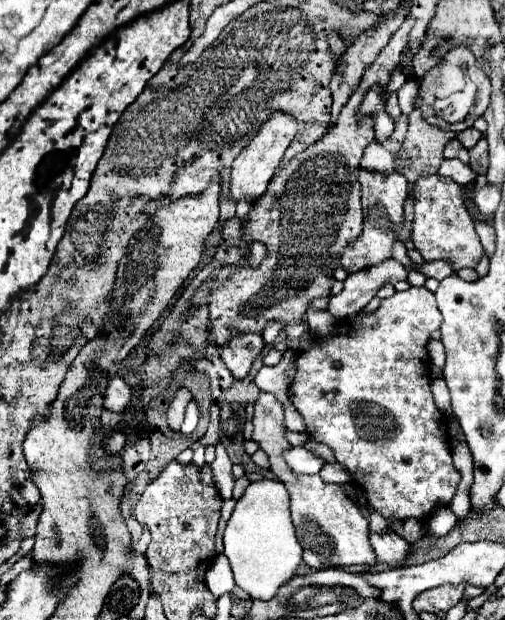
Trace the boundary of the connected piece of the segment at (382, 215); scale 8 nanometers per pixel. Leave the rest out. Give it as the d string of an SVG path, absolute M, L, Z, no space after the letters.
M360 170L360 186L362 186L362 210L364 210L364 232L362 236L346 248L340 264L349 274L363 270L372 265L386 262L392 258L396 232L404 226L404 204L408 200L408 182L402 174L374 174Z

